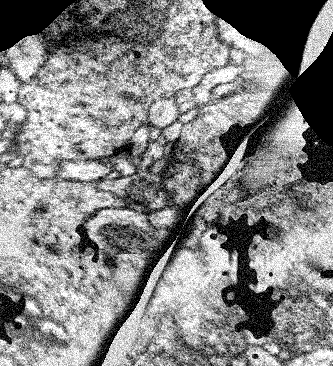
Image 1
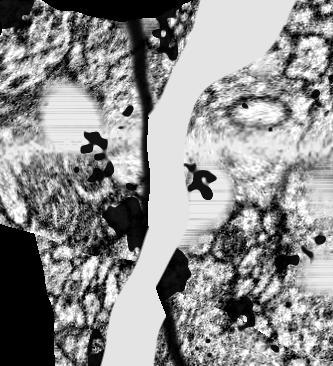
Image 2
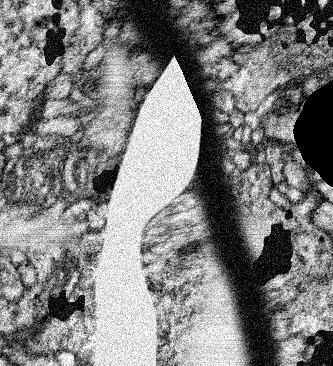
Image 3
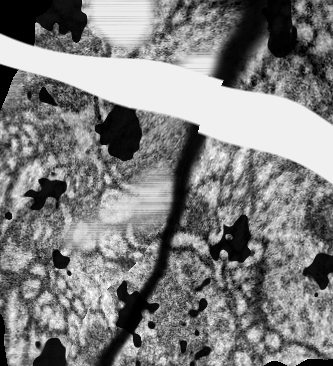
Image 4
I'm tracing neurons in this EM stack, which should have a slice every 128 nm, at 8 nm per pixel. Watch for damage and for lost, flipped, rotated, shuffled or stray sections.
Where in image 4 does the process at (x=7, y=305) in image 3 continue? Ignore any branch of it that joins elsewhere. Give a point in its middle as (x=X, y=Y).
(x=92, y=333)

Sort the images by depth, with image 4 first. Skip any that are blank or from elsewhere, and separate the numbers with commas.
4, 1, 2, 3

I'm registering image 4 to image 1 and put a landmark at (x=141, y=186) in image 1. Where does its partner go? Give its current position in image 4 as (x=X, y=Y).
(x=199, y=210)

